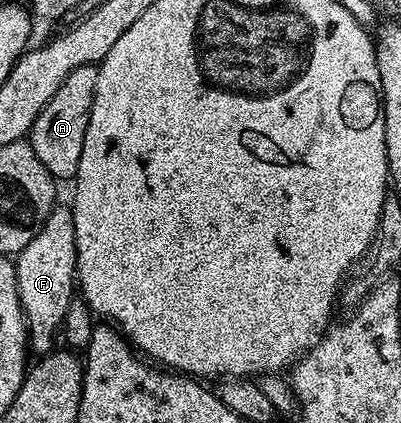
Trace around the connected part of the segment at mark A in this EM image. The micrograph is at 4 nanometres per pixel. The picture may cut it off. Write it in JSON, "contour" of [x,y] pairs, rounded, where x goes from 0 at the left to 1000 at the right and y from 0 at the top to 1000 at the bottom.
{"contour":[[[234,151],[192,156],[192,165],[182,165],[162,194],[152,194],[142,222],[122,232],[77,300],[72,338],[82,345],[82,364],[102,374],[102,392],[112,392],[140,428],[185,428],[192,392],[202,392],[202,345],[212,345],[212,307],[222,307],[222,270],[237,239],[244,173],[247,163]]]}

